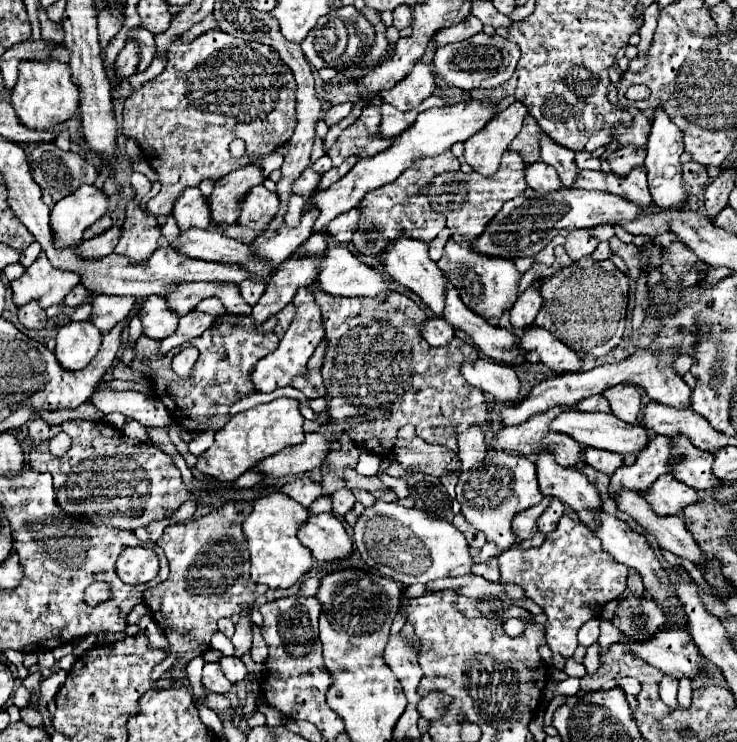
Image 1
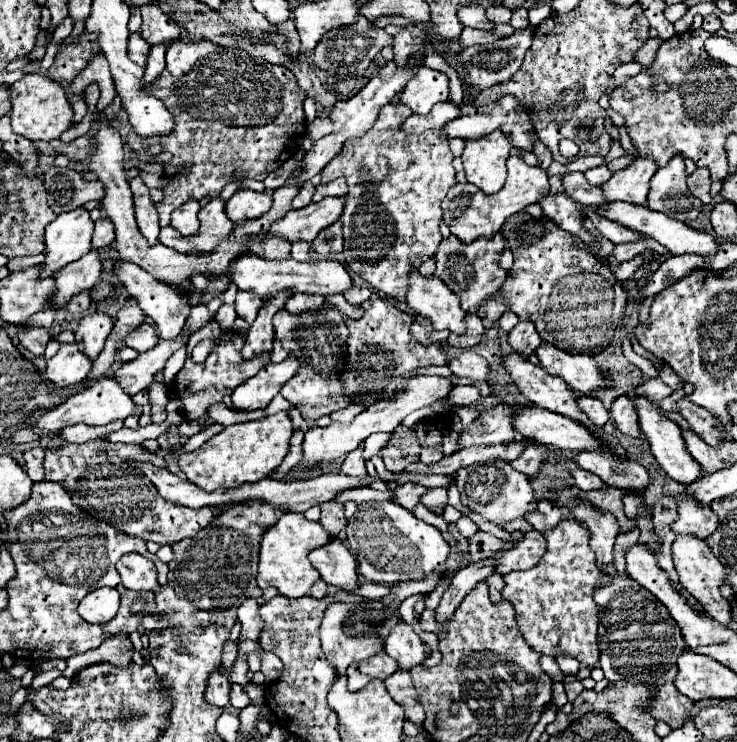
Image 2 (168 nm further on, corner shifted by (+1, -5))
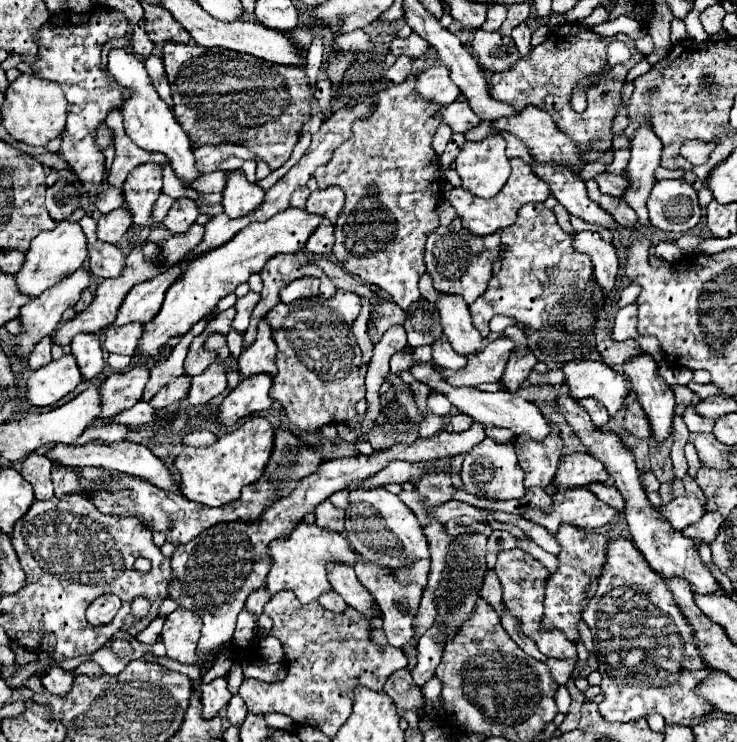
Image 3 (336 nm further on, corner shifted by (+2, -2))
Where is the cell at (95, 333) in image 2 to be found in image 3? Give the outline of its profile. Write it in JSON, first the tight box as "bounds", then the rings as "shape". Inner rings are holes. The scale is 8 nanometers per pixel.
{"bounds":[72,334,104,380],"shape":[[[78,334],[72,340],[72,354],[76,358],[76,364],[80,368],[82,380],[94,380],[102,368],[104,368],[104,358],[102,358],[102,344],[96,334]]]}

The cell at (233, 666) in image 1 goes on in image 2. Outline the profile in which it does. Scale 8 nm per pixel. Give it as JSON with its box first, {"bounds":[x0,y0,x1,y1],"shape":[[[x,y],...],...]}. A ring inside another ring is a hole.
{"bounds":[229,683,251,709],"shape":[[[235,683],[231,685],[229,697],[231,697],[231,705],[237,707],[237,709],[243,709],[243,707],[247,707],[251,703],[249,697],[247,697],[247,693],[245,693],[245,689],[241,685],[235,685]]]}

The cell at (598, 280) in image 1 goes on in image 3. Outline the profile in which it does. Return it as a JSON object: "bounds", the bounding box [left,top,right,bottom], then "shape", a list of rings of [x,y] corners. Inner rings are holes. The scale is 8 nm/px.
{"bounds":[470,204,604,336],"shape":[[[526,204],[518,212],[516,224],[502,230],[502,244],[508,248],[502,268],[492,276],[486,294],[482,294],[474,304],[470,304],[474,326],[480,330],[480,334],[488,336],[488,322],[496,314],[506,314],[514,320],[518,320],[524,326],[530,328],[542,328],[542,326],[562,326],[570,332],[592,332],[596,324],[596,312],[598,304],[604,302],[602,290],[596,282],[592,282],[592,262],[586,254],[580,254],[572,246],[572,236],[568,236],[556,222],[556,216],[552,210],[548,210],[544,204]]]}

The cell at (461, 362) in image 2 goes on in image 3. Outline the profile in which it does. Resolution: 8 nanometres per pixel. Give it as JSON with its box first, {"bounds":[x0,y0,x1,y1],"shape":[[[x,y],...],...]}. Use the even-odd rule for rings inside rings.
{"bounds":[432,334,468,370],"shape":[[[444,334],[432,344],[432,360],[440,368],[448,368],[448,370],[460,370],[468,362],[466,356],[458,356],[452,350],[452,346],[450,346],[450,342],[448,342],[448,338]]]}

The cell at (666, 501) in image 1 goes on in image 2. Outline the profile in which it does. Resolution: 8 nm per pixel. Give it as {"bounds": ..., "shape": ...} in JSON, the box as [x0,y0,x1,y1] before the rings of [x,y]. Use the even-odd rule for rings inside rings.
{"bounds":[671,491,719,539],"shape":[[[681,491],[671,497],[677,503],[677,519],[671,523],[675,533],[695,535],[699,539],[705,539],[717,529],[719,525],[717,515],[709,507],[703,507],[693,495]]]}

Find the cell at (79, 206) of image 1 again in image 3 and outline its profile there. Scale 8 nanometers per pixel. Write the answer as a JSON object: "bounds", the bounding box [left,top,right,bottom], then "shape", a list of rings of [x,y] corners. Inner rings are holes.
{"bounds":[16,220,86,298],"shape":[[[62,220],[58,222],[58,226],[50,232],[42,232],[38,238],[32,240],[30,250],[26,252],[24,264],[16,274],[16,284],[18,284],[18,292],[26,294],[30,298],[38,298],[42,292],[46,292],[48,288],[52,288],[54,284],[58,284],[62,278],[74,274],[86,260],[86,236],[80,230],[80,224],[76,222],[68,222]]]}

